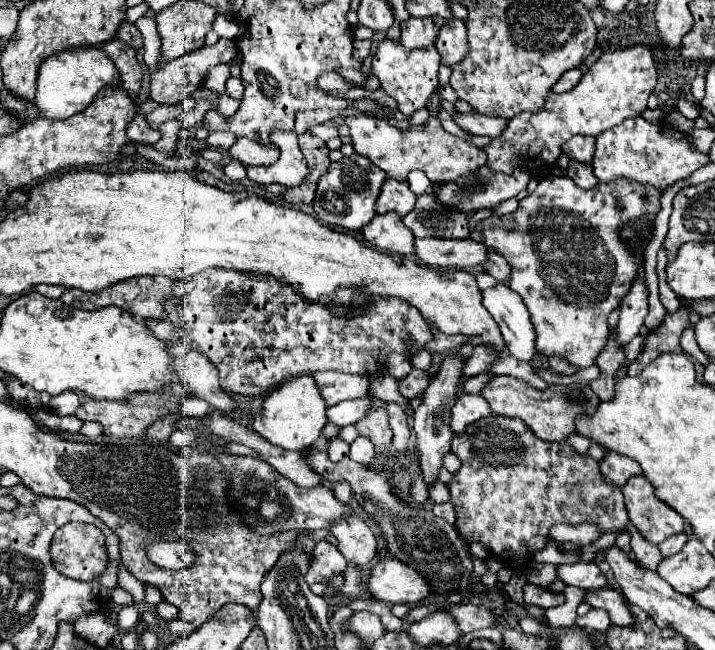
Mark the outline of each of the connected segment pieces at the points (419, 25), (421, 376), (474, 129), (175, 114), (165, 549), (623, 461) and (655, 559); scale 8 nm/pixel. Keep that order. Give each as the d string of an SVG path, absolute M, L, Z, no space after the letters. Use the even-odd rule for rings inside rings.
M429 16L429 18L409 18L401 24L401 44L409 50L415 48L429 48L437 40L437 32L443 26L441 16Z
M411 368L411 372L405 378L399 380L399 392L407 400L411 400L417 394L425 392L427 386L429 386L429 372L417 370L417 368Z
M457 114L455 116L455 122L471 132L471 134L477 134L477 136L499 136L503 132L503 128L509 124L509 120L499 120L497 116L483 116L483 114Z
M157 106L153 112L149 112L147 114L147 122L149 122L149 126L153 128L153 130L157 130L163 122L167 122L167 120L171 120L171 118L179 118L181 116L181 110L179 108L175 108L175 106Z
M155 542L147 546L147 558L169 570L183 570L195 562L195 550L189 542Z
M607 452L603 456L603 460L599 462L601 474L609 484L617 484L619 488L623 488L623 484L635 476L641 474L641 468L635 460L627 458L627 456L619 456L617 452Z
M629 526L627 530L629 530L629 534L631 534L631 548L633 548L635 556L637 556L637 562L639 562L643 568L655 572L655 570L657 570L657 564L663 560L659 548L657 548L655 544L643 540L643 536L639 536L637 528Z

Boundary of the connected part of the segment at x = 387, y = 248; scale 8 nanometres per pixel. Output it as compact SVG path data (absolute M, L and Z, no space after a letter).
M395 212L375 214L371 224L365 224L359 232L371 246L383 252L413 256L413 234L403 226Z

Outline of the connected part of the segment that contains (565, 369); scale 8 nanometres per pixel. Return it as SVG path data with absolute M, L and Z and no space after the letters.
M557 356L549 360L549 366L551 366L553 372L559 372L559 374L573 374L573 372L577 372L577 368L571 368L563 358L557 358Z

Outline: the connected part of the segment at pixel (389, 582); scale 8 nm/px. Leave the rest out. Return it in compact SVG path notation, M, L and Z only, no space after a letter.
M385 558L371 570L367 592L391 604L415 604L431 594L431 586L401 560Z

